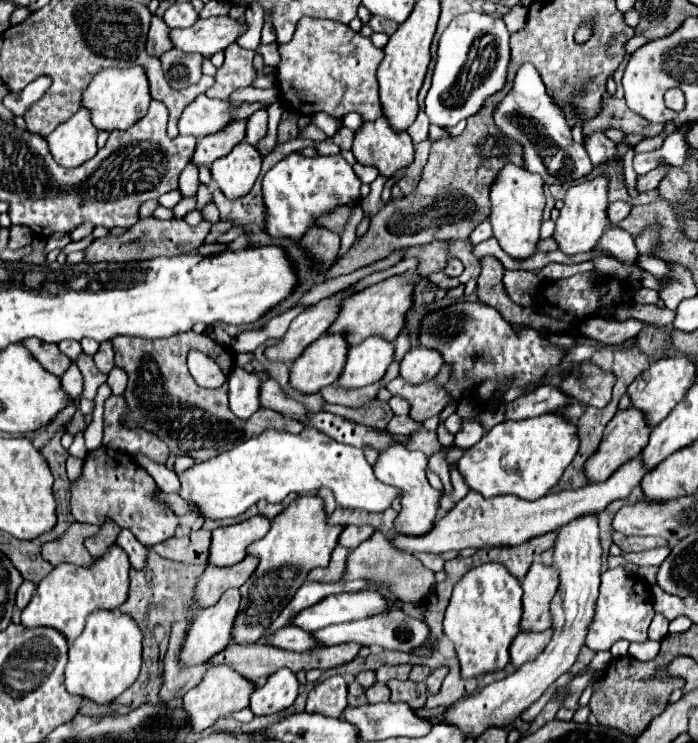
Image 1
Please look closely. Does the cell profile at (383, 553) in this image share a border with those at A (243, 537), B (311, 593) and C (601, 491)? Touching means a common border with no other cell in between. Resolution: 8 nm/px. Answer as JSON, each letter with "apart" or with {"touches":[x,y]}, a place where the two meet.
{"A":"apart","B":{"touches":[355,579]},"C":{"touches":[397,548]}}

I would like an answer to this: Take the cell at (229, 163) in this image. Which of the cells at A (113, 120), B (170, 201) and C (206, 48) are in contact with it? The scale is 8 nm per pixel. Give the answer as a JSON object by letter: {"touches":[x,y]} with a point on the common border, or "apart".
{"A":"apart","B":"apart","C":"apart"}

